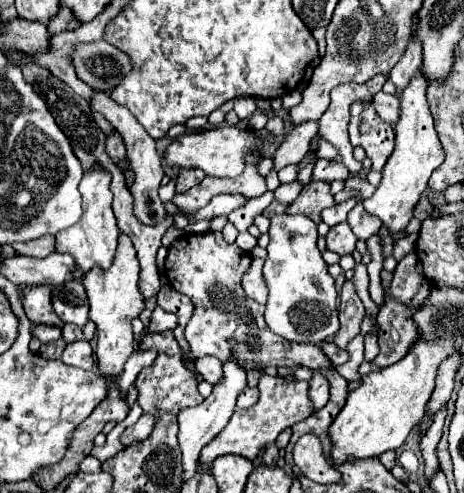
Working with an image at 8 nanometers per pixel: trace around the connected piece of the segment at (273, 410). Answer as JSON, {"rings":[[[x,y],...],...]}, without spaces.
{"rings":[[[263,375],[259,379],[259,401],[249,409],[235,409],[227,427],[207,445],[199,455],[199,463],[203,463],[203,471],[211,467],[211,463],[221,455],[241,455],[253,461],[259,451],[277,439],[277,435],[293,427],[299,421],[305,421],[311,415],[311,401],[309,401],[309,383],[307,381],[285,381],[281,377]]]}

